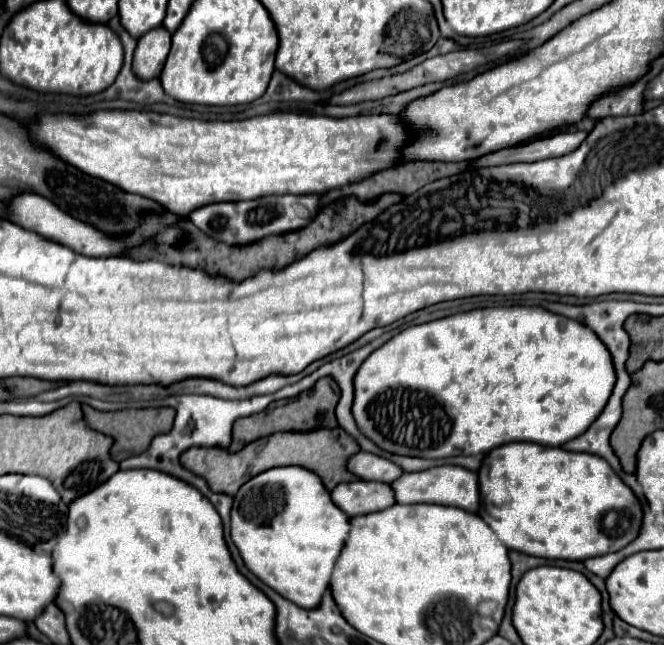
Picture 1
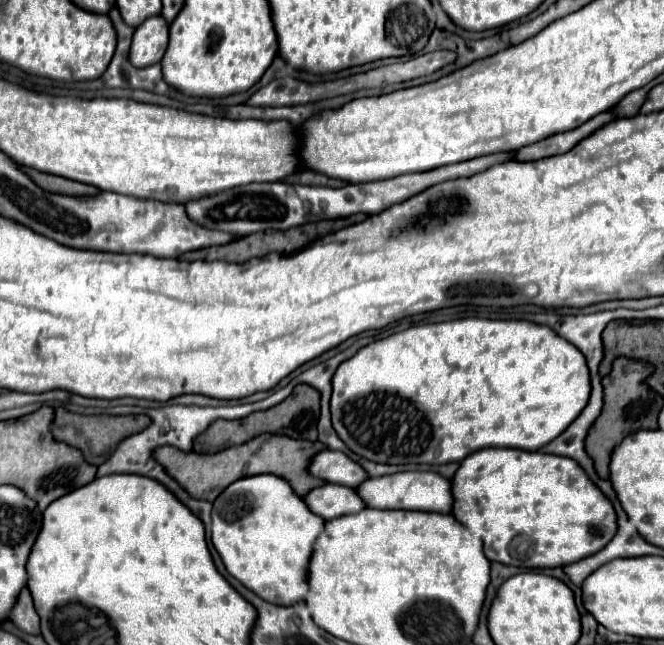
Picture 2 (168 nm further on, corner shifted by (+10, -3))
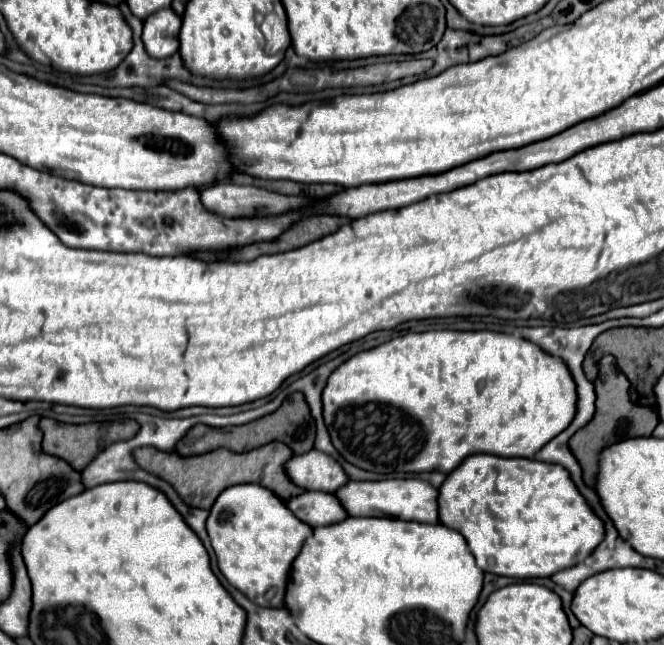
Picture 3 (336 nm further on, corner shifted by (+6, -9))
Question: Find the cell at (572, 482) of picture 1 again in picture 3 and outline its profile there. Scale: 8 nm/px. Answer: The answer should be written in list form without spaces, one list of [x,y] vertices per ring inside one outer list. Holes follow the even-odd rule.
[[[471,455],[467,457],[455,471],[449,473],[449,477],[443,481],[443,485],[439,487],[439,523],[459,531],[467,545],[469,551],[473,553],[477,567],[485,573],[495,573],[495,575],[503,575],[503,577],[515,577],[515,579],[533,579],[533,577],[551,577],[553,573],[573,567],[577,563],[581,563],[585,557],[589,557],[589,553],[593,553],[593,549],[601,543],[601,537],[605,535],[603,529],[603,521],[591,511],[591,507],[585,503],[585,499],[581,497],[581,493],[577,491],[577,487],[573,485],[573,481],[569,481],[569,473],[565,473],[565,469],[561,469],[561,465],[549,465],[543,461],[531,461],[531,459],[507,459],[507,457],[497,457],[497,455]]]

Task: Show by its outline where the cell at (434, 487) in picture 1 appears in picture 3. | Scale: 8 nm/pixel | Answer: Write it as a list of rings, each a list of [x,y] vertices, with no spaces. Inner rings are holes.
[[[383,479],[383,481],[349,481],[335,491],[335,497],[347,509],[349,517],[395,517],[417,523],[437,521],[437,489],[421,479]]]

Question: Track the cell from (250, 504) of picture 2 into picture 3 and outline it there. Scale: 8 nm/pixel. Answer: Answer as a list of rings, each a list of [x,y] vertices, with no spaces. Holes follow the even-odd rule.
[[[233,485],[217,497],[207,517],[207,533],[225,579],[261,607],[283,607],[287,573],[311,527],[297,521],[285,503],[261,485]]]

